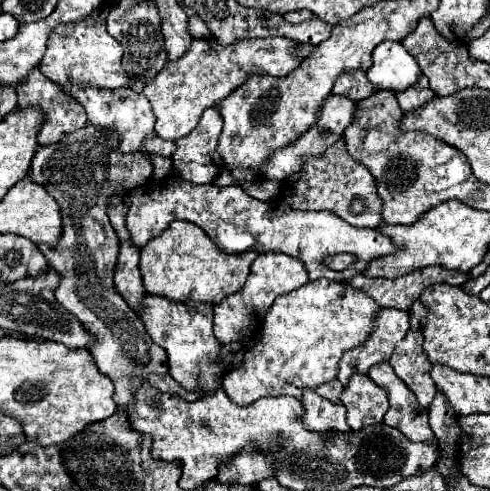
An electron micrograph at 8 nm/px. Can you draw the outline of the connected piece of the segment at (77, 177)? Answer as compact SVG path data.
M91 124L67 134L57 144L39 146L31 164L31 178L59 202L63 218L59 246L51 248L37 244L37 248L61 274L57 302L71 310L71 314L97 336L97 342L89 352L95 358L99 372L115 384L115 402L119 408L133 400L131 388L139 380L149 380L155 388L181 388L169 374L165 350L151 340L141 318L113 286L119 242L107 218L107 198L119 188L133 190L143 186L151 176L153 166L149 166L147 158L141 154L119 152L119 134L115 130L103 130Z

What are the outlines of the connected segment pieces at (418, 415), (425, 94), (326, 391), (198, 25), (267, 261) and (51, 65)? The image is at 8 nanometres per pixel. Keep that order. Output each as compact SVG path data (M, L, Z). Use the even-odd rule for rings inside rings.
M379 362L377 366L373 366L369 370L369 378L389 392L390 408L389 412L385 414L385 424L387 426L393 426L393 428L401 430L411 442L429 442L429 440L435 438L429 422L427 422L427 410L421 408L419 402L415 402L415 394L405 386L405 382L401 378L397 378L397 374L393 372L389 362Z
M421 78L415 86L409 86L407 90L401 90L401 92L395 92L395 98L401 106L403 112L411 112L415 110L417 106L423 106L425 102L429 102L431 98L435 98L433 90L427 86L427 80Z
M337 378L331 380L331 382L327 382L327 384L323 384L323 386L317 386L317 392L319 392L323 398L327 398L329 402L339 402L341 390L343 390L343 384L341 384Z
M193 14L191 18L189 18L189 26L187 26L187 32L191 34L191 38L195 38L195 40L209 40L209 38L213 38L213 34L211 34L211 30L207 28L207 24L197 16L197 14Z
M263 252L257 256L257 260L251 264L249 278L245 286L223 298L223 302L214 306L213 331L219 342L243 342L245 336L257 336L263 328L263 318L277 296L287 294L291 290L297 290L307 282L307 270L303 262L297 258L291 258L287 254L275 254L275 252Z
M101 4L89 16L77 22L55 26L55 30L51 30L49 34L47 52L43 54L39 70L57 84L91 84L99 88L111 88L111 90L127 86L131 80L127 78L121 66L123 48L105 30L105 18L109 10L111 10L109 4Z

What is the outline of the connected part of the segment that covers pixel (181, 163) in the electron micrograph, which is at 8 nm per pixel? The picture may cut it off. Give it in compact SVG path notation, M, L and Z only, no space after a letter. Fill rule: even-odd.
M207 108L197 128L177 140L173 154L175 172L193 184L209 184L225 168L223 158L217 154L217 140L223 128L221 114L215 108Z

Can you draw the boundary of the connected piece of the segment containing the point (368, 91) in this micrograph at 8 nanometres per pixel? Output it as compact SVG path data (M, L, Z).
M347 70L337 78L337 82L333 86L333 94L347 96L351 100L363 100L363 98L369 98L371 94L375 94L375 86L371 86L365 72Z

